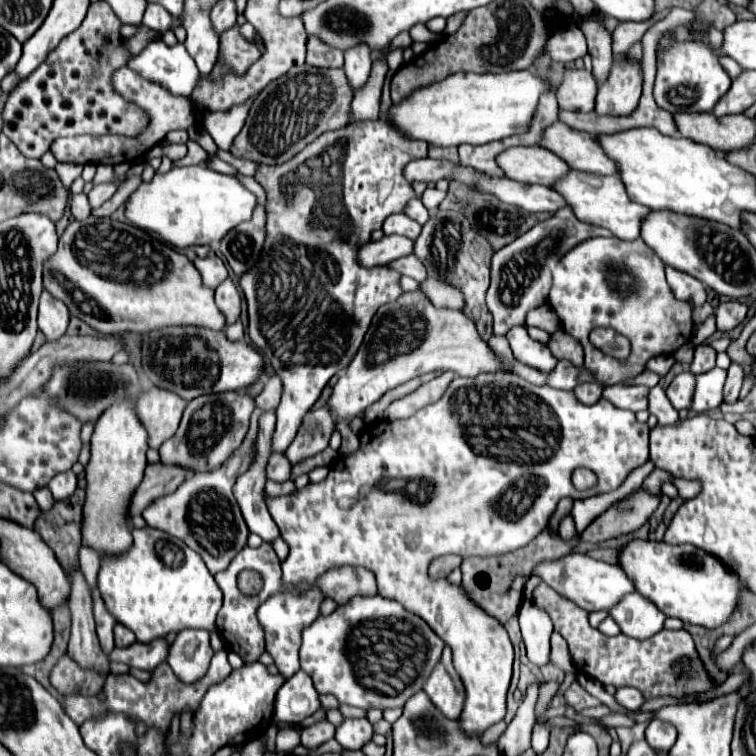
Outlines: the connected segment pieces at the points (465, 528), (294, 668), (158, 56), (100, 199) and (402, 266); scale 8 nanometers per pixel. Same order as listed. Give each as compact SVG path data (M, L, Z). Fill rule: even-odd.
M454 378L452 380L452 384L448 386L448 390L446 390L446 394L438 400L438 402L434 402L434 404L430 404L430 406L426 406L426 408L422 408L422 410L418 410L414 416L410 416L410 418L406 418L406 420L380 420L380 422L374 422L374 424L368 424L368 426L364 426L364 430L358 434L360 436L360 448L356 450L356 452L352 452L352 454L348 454L348 456L340 456L338 458L338 462L334 462L332 464L332 468L330 468L330 474L322 480L322 482L318 482L318 484L312 484L312 482L308 482L302 490L296 490L296 492L292 492L292 494L288 494L288 496L266 496L264 494L264 500L266 500L266 506L268 506L268 510L270 510L270 514L272 514L272 518L274 518L274 522L278 524L278 528L280 528L280 534L282 534L282 538L284 538L284 542L290 546L290 556L282 562L282 578L284 578L284 582L286 584L292 584L292 586L296 586L296 584L300 584L300 582L314 582L316 578L318 578L318 574L322 574L322 572L326 572L326 570L330 570L330 568L334 568L334 566L364 566L364 568L368 568L368 570L372 570L374 574L376 574L376 580L378 580L378 594L382 594L382 596L386 596L386 598L394 598L394 600L398 600L408 612L412 612L412 614L416 614L416 616L422 616L424 620L426 620L426 624L452 648L452 656L454 656L454 668L458 670L458 674L460 674L460 678L462 678L462 682L464 682L464 686L466 686L466 704L464 704L464 710L462 710L462 716L460 716L460 720L462 720L462 728L468 732L468 734L482 734L490 724L494 724L494 722L498 722L498 720L504 720L504 714L506 714L506 692L508 692L508 686L510 686L510 678L512 678L512 660L514 660L514 648L512 648L512 642L510 642L510 638L508 638L508 632L504 630L504 626L496 620L496 618L492 618L490 614L486 614L476 602L473 602L464 590L460 588L460 585L453 585L446 578L440 578L440 580L434 580L434 578L430 578L428 576L428 566L430 566L430 562L432 562L432 558L438 558L438 556L444 556L444 554L462 554L464 558L466 556L490 556L490 554L506 554L506 552L510 552L510 550L516 550L516 548L522 548L522 546L526 546L530 540L534 540L534 536L536 534L540 534L542 532L542 528L548 524L548 520L550 520L550 516L554 514L554 510L556 510L556 506L558 506L558 502L560 502L560 498L564 498L564 496L570 496L570 498L590 498L590 496L598 496L598 494L604 494L604 492L612 492L612 490L616 490L620 484L622 484L622 480L634 470L634 468L638 468L638 466L642 466L644 462L648 462L648 432L650 432L650 428L648 428L648 424L640 424L638 420L636 420L636 416L634 416L634 412L630 412L630 410L622 410L622 408L616 408L612 402L608 402L606 398L600 398L596 404L592 404L592 406L586 406L586 404L582 404L582 402L578 402L578 398L574 396L574 392L566 392L566 390L556 390L556 388L550 388L550 386L532 386L530 382L526 382L526 380L522 380L522 378ZM574 468L590 468L596 476L598 476L598 484L594 486L594 488L590 488L590 490L584 490L584 492L580 492L580 490L576 490L574 486L572 486L572 480L570 480L570 476L572 476L572 472L574 472Z
M316 588L308 592L298 592L298 590L288 590L284 594L268 598L260 608L258 608L258 620L264 624L266 630L266 650L272 654L276 668L284 678L290 678L300 670L298 662L298 650L302 642L302 630L310 626L320 616L320 602L322 602L322 592Z
M152 42L128 64L152 82L162 82L172 94L192 94L196 86L198 68L182 44L166 46L164 42Z
M98 184L94 186L90 192L88 192L88 202L90 202L90 208L96 210L100 208L106 200L112 198L112 194L118 190L118 184Z
M410 254L410 256L406 256L406 258L398 258L398 260L394 260L390 266L398 268L400 274L410 276L410 278L414 278L414 280L418 280L418 282L422 282L422 280L426 278L426 274L424 274L424 264L422 264L414 254Z

